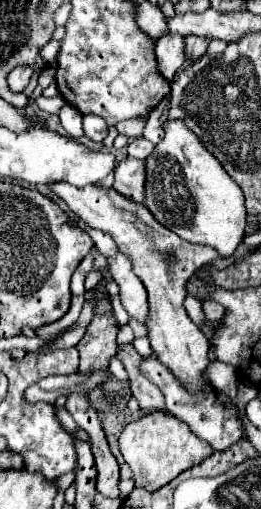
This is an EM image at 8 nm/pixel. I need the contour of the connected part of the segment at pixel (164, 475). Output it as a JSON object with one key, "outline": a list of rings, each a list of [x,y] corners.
{"outline":[[[154,412],[142,416],[136,422],[130,422],[124,428],[124,432],[120,434],[120,452],[126,464],[132,468],[136,486],[154,492],[174,480],[184,470],[204,462],[214,450],[208,442],[202,442],[198,436],[194,436],[182,420],[166,412]]]}

